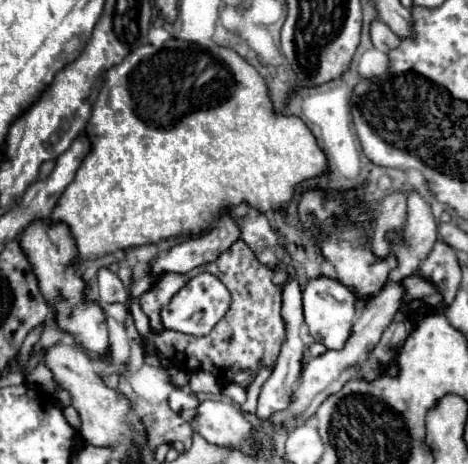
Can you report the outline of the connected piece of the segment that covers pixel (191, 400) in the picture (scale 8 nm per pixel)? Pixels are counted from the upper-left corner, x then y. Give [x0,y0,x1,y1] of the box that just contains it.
[169,389,199,413]

